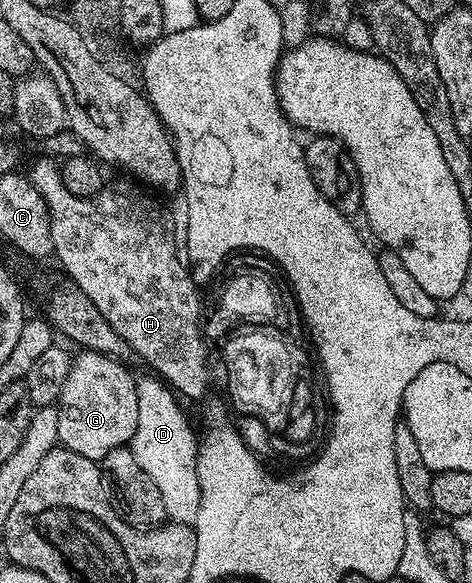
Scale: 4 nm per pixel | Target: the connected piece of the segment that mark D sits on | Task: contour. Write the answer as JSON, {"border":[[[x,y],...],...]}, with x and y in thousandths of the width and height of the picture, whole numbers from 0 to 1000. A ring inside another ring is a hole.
{"border":[[[337,645],[297,647],[288,655],[292,671],[292,732],[284,739],[275,768],[301,808],[343,847],[352,863],[352,889],[377,901],[413,902],[424,868],[419,835],[417,744],[407,744],[407,729],[381,698],[375,676]],[[375,688],[375,690],[373,690]]]}

